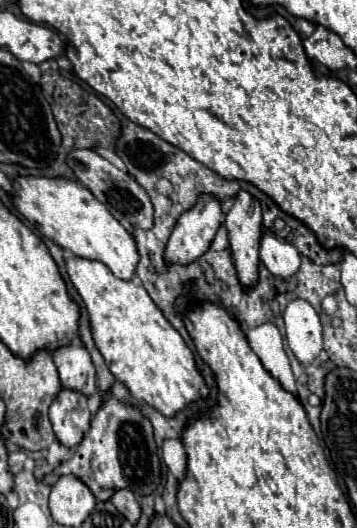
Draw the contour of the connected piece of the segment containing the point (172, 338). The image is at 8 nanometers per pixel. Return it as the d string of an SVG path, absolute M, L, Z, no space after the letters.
M76 255L66 257L66 271L86 305L92 339L102 353L108 371L128 389L130 401L144 401L162 415L172 417L190 401L208 395L208 387L196 369L192 351L142 285L134 279L118 279L104 263Z

